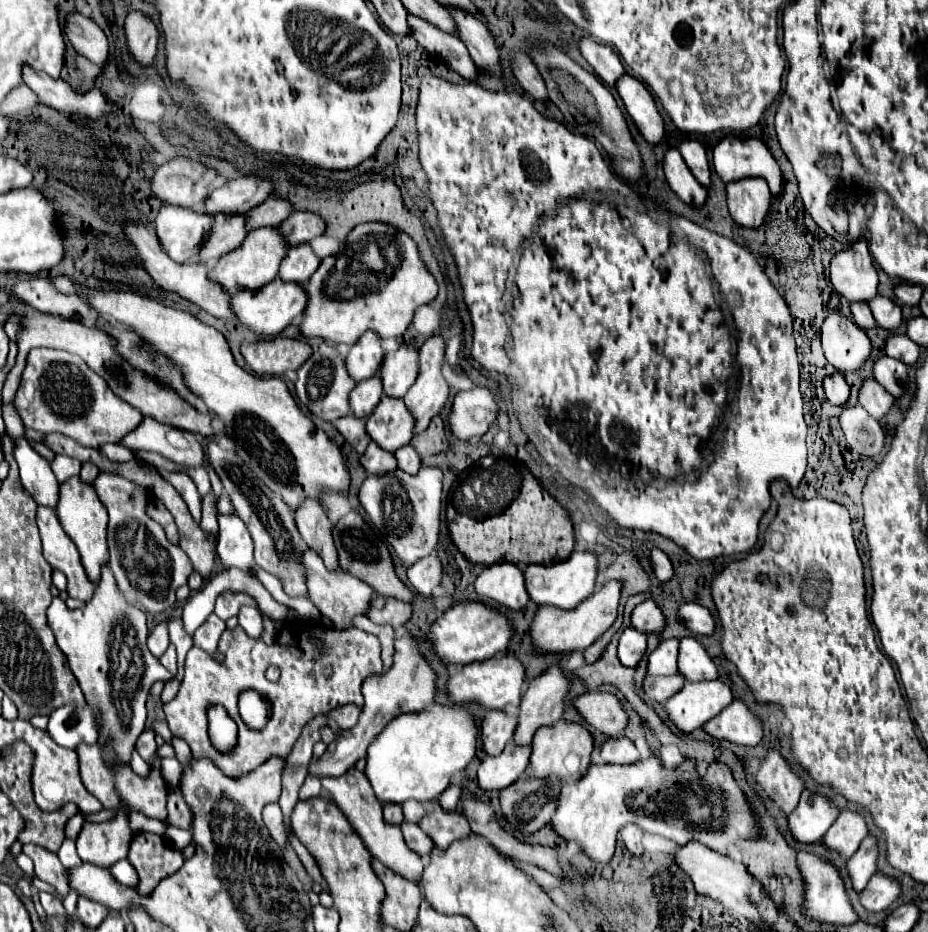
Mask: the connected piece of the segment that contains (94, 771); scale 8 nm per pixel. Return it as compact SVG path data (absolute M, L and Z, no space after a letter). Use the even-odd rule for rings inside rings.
M82 744L82 746L76 748L76 752L78 752L78 760L80 760L82 782L84 782L86 790L92 796L96 796L104 808L116 808L120 804L126 804L126 806L130 806L130 810L136 810L136 812L140 812L140 814L144 814L148 818L166 820L168 786L166 786L166 782L162 778L160 756L154 756L154 760L150 762L148 778L142 778L142 776L134 774L132 766L118 766L118 762L114 762L114 754L110 754L110 750L106 752L106 748ZM106 754L108 754L108 764L104 760Z

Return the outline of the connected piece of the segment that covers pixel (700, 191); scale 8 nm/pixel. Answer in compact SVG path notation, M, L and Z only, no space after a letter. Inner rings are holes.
M670 148L664 156L664 174L670 188L678 194L678 198L694 208L702 208L708 200L708 190L686 170L686 162L682 162L680 152Z

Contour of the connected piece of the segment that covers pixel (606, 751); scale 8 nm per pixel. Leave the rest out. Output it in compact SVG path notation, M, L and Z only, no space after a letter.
M608 738L602 744L602 762L608 764L630 764L640 758L640 752L630 738Z

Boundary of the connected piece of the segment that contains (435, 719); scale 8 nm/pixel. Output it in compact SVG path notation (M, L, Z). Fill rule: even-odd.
M438 704L418 714L402 714L388 722L382 734L372 742L366 756L366 770L372 788L382 804L402 804L408 798L428 802L438 798L456 772L464 770L476 754L478 726L466 706Z

